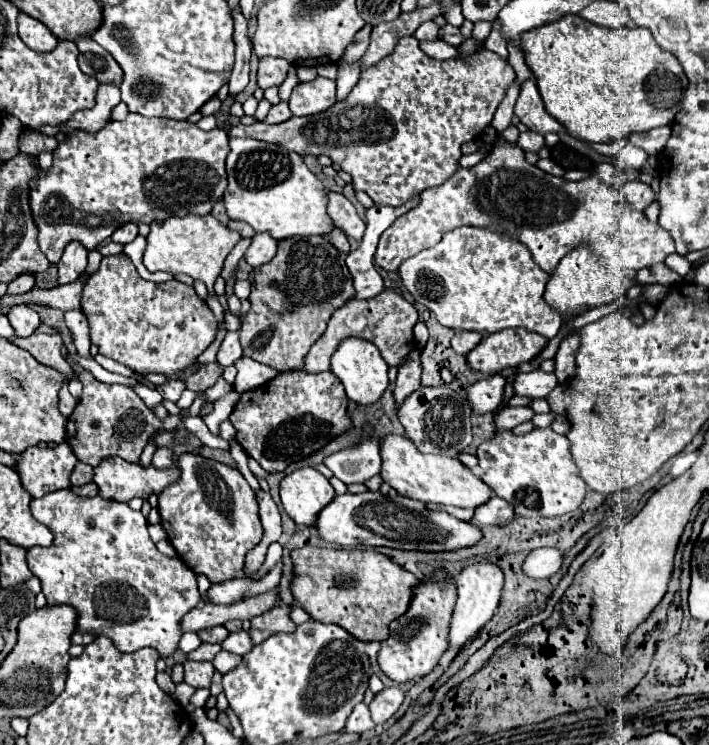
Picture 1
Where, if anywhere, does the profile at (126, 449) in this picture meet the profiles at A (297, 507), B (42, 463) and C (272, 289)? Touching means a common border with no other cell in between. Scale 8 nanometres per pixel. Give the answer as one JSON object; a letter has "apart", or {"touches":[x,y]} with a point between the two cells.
{"A":"apart","B":{"touches":[72,450]},"C":"apart"}

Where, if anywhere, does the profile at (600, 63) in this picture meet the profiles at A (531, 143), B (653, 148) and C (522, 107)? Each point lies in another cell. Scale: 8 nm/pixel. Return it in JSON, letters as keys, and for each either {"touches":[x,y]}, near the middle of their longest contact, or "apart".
{"A":"apart","B":{"touches":[648,129]},"C":{"touches":[545,106]}}

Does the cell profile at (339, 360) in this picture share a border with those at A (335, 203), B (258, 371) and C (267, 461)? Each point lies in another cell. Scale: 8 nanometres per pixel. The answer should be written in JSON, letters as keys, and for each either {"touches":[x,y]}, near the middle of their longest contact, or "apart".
{"A":"apart","B":"apart","C":{"touches":[342,385]}}

